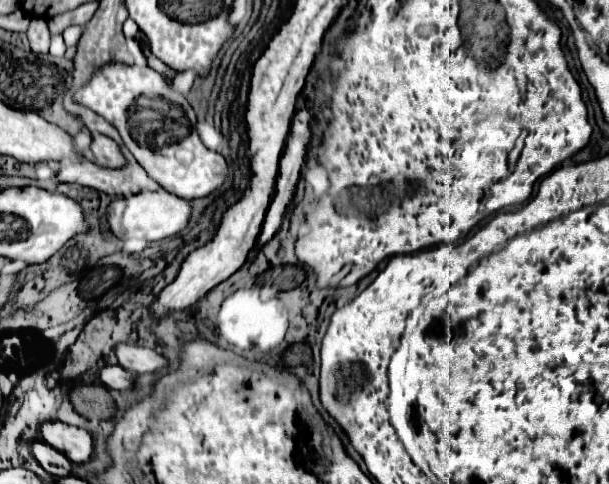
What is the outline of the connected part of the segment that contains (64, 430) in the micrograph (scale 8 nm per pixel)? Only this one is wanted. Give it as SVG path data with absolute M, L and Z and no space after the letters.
M55 420L55 422L45 422L39 428L39 436L43 442L49 442L55 450L65 454L71 462L79 464L93 456L91 434L83 428L69 426Z

